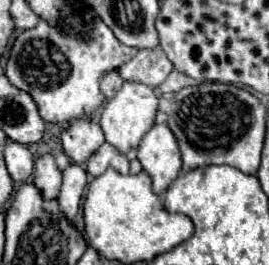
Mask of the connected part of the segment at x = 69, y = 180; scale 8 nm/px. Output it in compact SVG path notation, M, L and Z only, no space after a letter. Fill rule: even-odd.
M71 163L65 173L63 173L63 185L61 185L61 193L57 197L59 203L59 211L73 221L77 211L79 211L79 203L81 203L81 195L87 183L87 173L83 167Z

